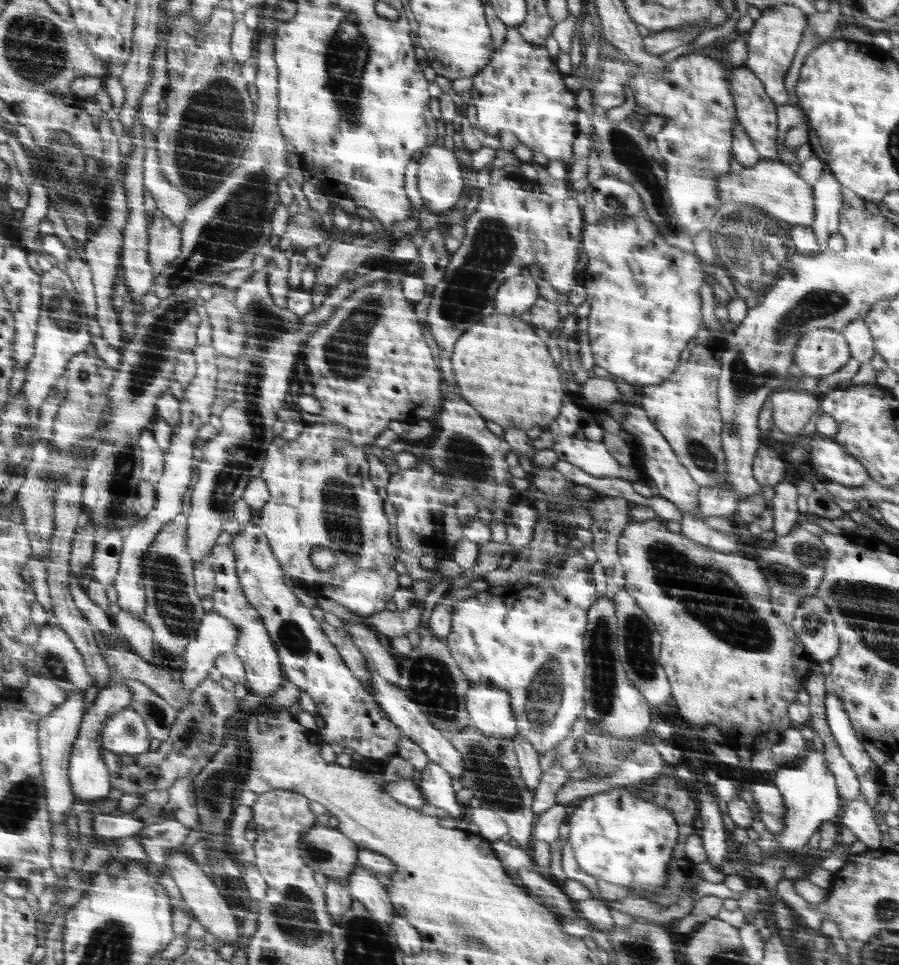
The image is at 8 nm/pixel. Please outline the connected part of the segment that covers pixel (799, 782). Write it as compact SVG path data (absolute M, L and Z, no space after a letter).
M812 745L801 760L779 770L780 772L772 772L776 776L772 781L784 797L787 814L786 828L776 833L775 839L783 850L806 850L808 840L819 827L838 818L842 811L842 800L834 775L826 766L824 753L817 752Z

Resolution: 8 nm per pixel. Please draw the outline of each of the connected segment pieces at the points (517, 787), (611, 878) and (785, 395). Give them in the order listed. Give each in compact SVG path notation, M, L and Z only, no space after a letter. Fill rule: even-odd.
M471 727L450 735L449 739L463 760L465 769L459 778L463 788L472 792L472 796L479 800L479 806L487 806L500 816L518 847L530 853L537 817L532 809L534 796L527 784L524 784L519 768L514 740L510 737L487 737Z
M615 787L581 799L568 820L568 842L575 851L575 860L580 868L596 880L602 879L624 888L638 887L645 893L657 893L668 884L669 866L672 860L676 860L674 848L678 844L681 828L674 812L664 808L663 804L644 800L640 792L638 788Z
M804 389L800 392L781 390L772 395L769 402L773 424L790 437L798 435L802 426L810 420L818 406L821 406L820 400Z

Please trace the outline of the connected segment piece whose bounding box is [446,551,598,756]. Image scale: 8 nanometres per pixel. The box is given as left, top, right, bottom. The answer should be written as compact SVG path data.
M579 551L567 557L553 555L544 570L546 578L539 585L522 585L519 593L498 597L478 594L456 603L452 609L451 633L446 642L450 656L470 685L480 683L510 692L518 734L526 737L539 756L559 746L586 708L587 663L583 640L587 630L586 614L598 598L588 565Z

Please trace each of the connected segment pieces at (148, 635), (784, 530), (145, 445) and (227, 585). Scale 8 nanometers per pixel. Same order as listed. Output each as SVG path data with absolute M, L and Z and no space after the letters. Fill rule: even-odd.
M122 610L116 616L116 622L120 633L130 643L133 651L159 666L155 663L157 643L155 632L147 620L140 620L140 616L128 614L126 610Z
M788 480L780 481L772 489L774 493L769 495L769 500L773 511L773 529L777 537L783 537L802 519L796 503L798 491L796 485Z
M146 430L141 436L141 445L143 452L143 473L144 481L158 484L164 478L164 468L167 467L166 452L162 450L162 446L158 444L154 431Z
M230 544L216 546L211 554L211 559L216 569L218 586L213 596L215 601L214 611L224 618L228 618L234 626L240 628L240 639L238 639L236 654L245 668L246 687L258 696L271 696L284 683L281 661L274 643L270 639L269 632L266 631L260 613L250 606L250 602L244 597L244 591L240 587L240 577L238 577L236 553Z

